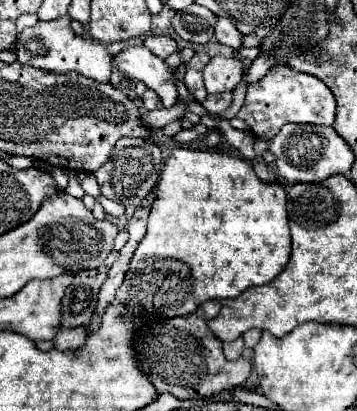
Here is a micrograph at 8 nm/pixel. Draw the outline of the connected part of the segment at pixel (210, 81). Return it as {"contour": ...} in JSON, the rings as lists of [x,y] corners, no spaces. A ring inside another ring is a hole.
{"contour":[[[216,55],[204,69],[204,87],[208,93],[234,91],[244,73],[242,59]]]}

